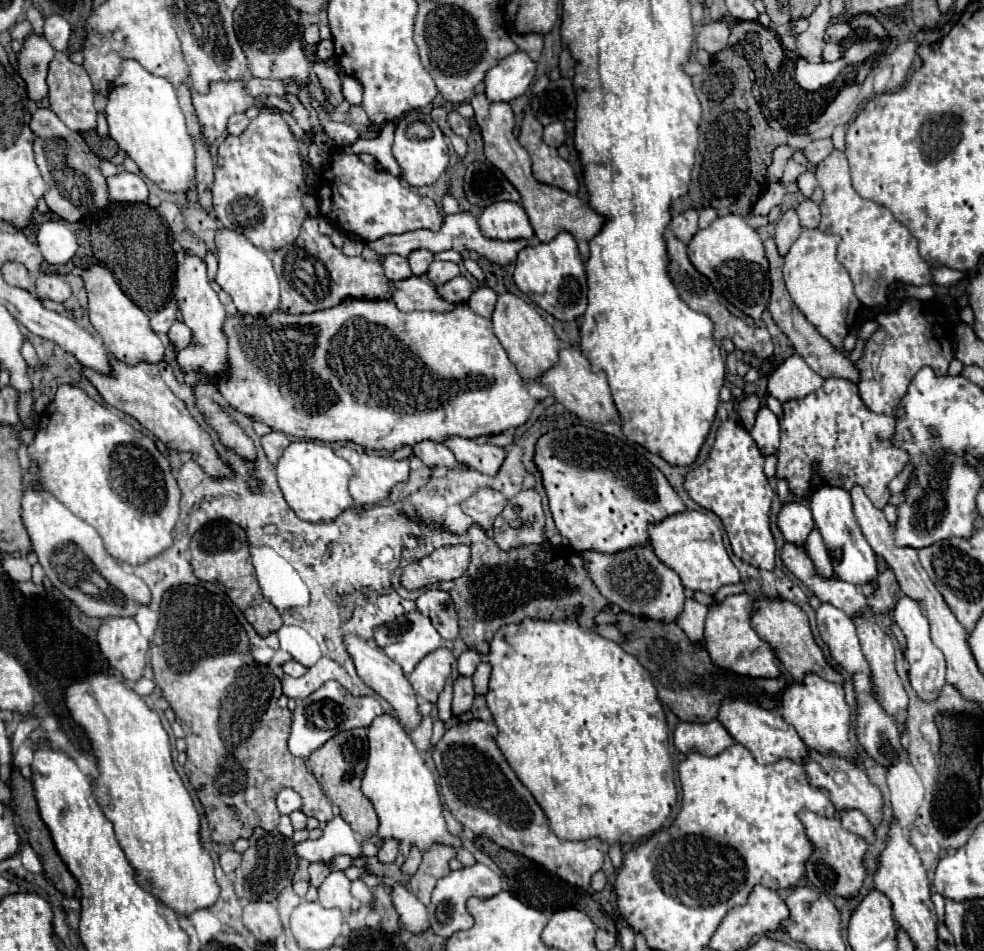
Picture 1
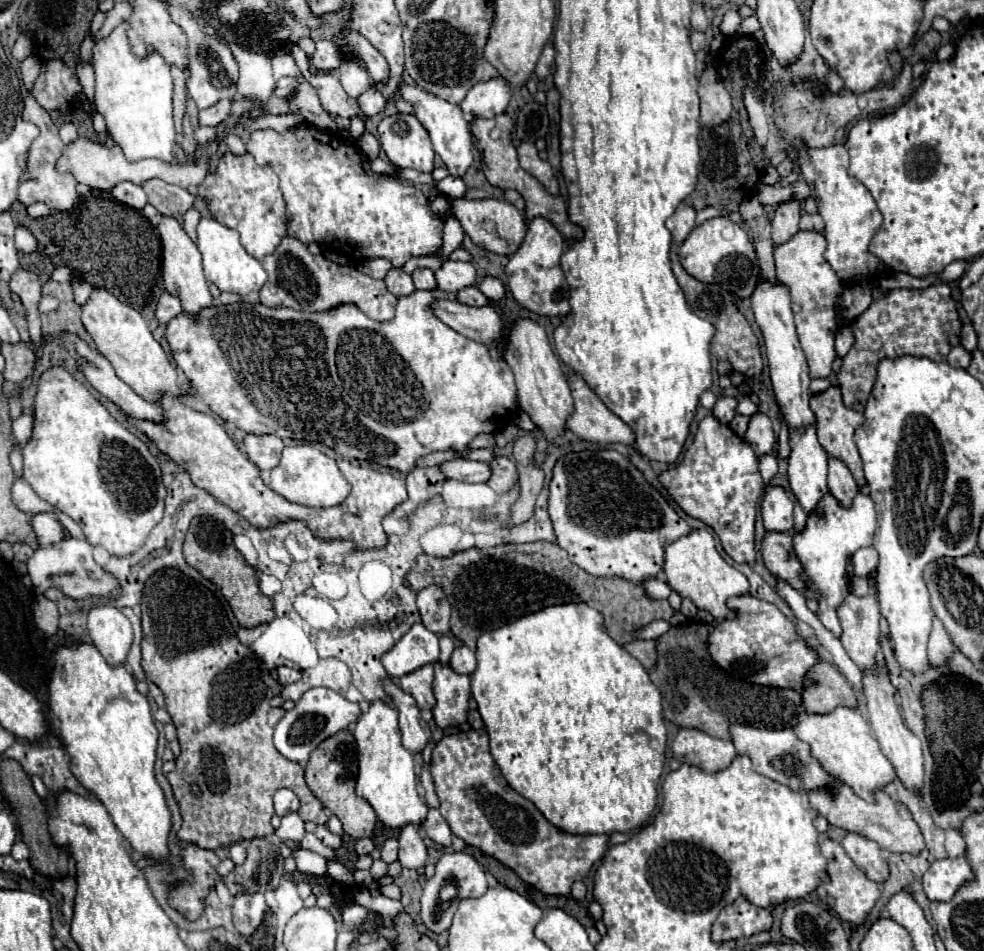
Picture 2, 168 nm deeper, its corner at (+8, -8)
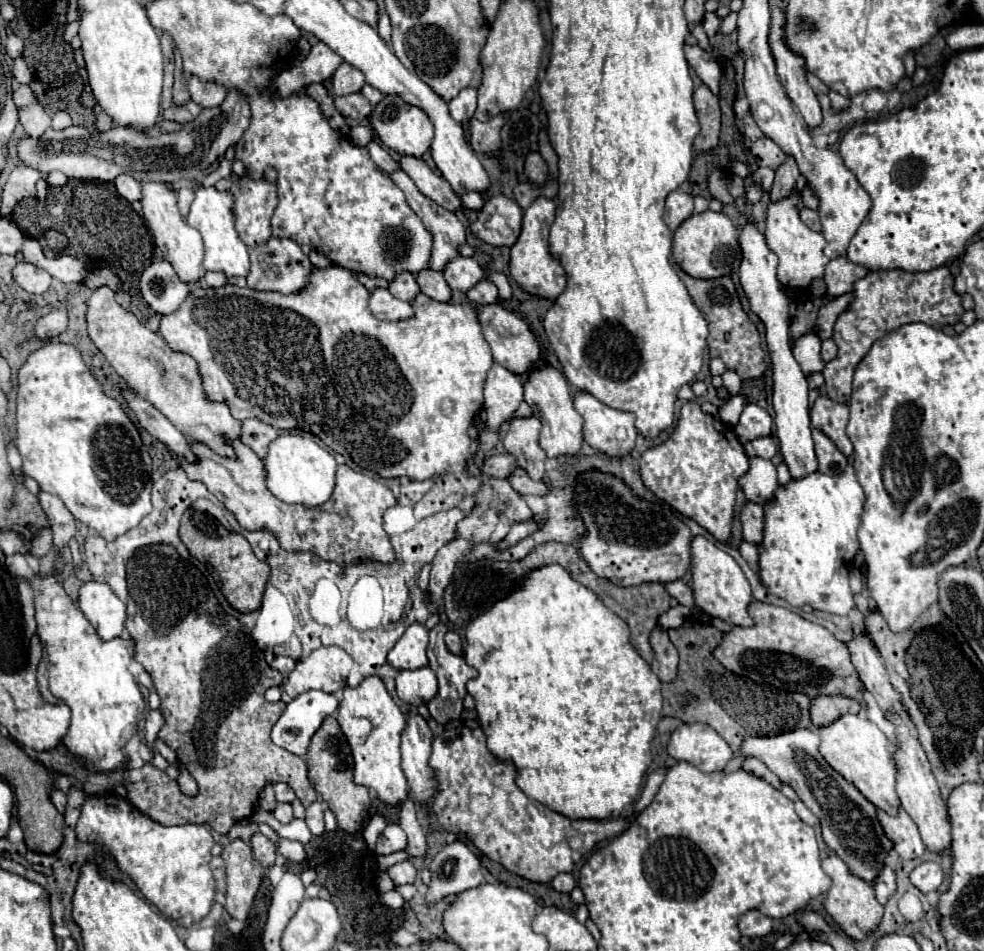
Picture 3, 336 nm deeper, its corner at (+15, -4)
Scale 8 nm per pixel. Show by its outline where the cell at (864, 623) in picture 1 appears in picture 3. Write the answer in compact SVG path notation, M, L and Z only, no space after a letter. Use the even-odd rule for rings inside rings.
M887 715L887 719L895 723L897 735L899 735L899 741L901 741L899 747L897 747L897 753L895 753L895 761L897 761L897 767L899 767L899 773L897 773L897 793L901 797L901 807L917 823L921 839L927 845L927 849L941 855L941 853L949 851L951 843L953 843L947 805L945 805L945 801L943 801L943 797L939 793L939 785L937 785L937 781L935 781L933 773L931 773L931 765L927 761L927 755L925 755L921 743L917 741L911 725L907 721L897 721L897 717L889 717Z

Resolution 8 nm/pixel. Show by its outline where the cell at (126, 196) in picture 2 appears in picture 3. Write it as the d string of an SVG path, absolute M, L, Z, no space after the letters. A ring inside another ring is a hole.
M119 175L119 177L117 177L117 191L119 191L121 197L125 197L129 203L141 199L141 185L139 185L133 177L129 177L129 175Z

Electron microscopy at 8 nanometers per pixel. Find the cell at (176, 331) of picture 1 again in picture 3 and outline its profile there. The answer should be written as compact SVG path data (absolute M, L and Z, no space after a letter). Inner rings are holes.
M329 265L325 269L313 269L307 277L307 285L293 293L293 295L281 295L277 291L255 291L249 287L237 287L237 285L223 285L223 287L207 287L207 289L193 289L185 303L171 315L163 315L161 319L161 335L165 341L169 341L171 349L177 349L181 353L189 353L201 369L201 377L205 381L205 391L213 401L225 401L239 421L247 417L257 417L275 429L301 429L317 435L327 447L341 453L347 451L355 465L361 469L373 471L383 479L395 479L395 477L409 477L415 481L425 481L435 475L445 475L453 465L465 465L469 461L471 451L471 437L469 437L469 425L473 423L473 415L483 407L483 383L485 375L493 365L489 343L483 337L481 323L479 323L479 311L475 305L453 305L453 303L439 303L429 299L427 295L419 295L417 301L413 301L415 317L413 321L379 321L371 309L369 309L369 291L357 281L357 277L341 267L341 265ZM297 313L305 319L297 319ZM321 343L321 347L319 347ZM323 363L329 379L323 379ZM259 375L259 379L257 379ZM441 401L442 410L441 411ZM449 401L453 401L453 405ZM453 410L453 411L452 411ZM444 412L444 413L443 413ZM449 414L449 415L445 415Z

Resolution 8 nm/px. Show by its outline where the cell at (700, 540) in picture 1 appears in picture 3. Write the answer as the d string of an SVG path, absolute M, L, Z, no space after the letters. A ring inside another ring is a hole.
M693 537L691 541L691 575L693 575L693 593L695 603L699 609L703 609L711 617L719 617L727 621L729 625L741 625L751 627L753 619L747 613L749 603L753 601L749 581L745 579L745 573L737 565L737 561L715 547L715 543L707 541L705 537Z

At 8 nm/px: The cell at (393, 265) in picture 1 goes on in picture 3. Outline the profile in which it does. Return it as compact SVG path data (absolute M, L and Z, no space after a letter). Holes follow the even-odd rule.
M401 273L401 275L395 277L395 281L391 281L389 293L391 293L393 297L401 299L401 301L413 303L415 297L421 293L421 289L419 289L413 273Z

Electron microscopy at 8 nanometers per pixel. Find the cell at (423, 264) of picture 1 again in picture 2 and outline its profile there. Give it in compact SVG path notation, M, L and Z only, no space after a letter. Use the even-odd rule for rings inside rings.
M422 267L422 269L416 269L412 273L412 281L414 281L414 287L416 289L434 289L436 287L436 279L434 279L434 273L432 269L428 267Z

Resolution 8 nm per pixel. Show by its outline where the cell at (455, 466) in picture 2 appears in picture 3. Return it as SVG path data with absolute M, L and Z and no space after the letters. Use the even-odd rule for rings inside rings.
M499 453L499 455L491 455L485 459L485 465L481 467L481 475L489 475L489 477L511 477L517 469L517 461L511 453Z

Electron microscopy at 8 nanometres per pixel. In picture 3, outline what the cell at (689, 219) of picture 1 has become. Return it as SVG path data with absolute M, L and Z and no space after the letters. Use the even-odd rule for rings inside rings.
M671 191L665 201L663 221L671 231L675 231L689 215L693 215L693 197L689 193Z

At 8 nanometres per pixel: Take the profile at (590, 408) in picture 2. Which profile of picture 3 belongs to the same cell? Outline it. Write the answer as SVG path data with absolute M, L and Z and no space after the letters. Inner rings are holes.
M577 393L573 405L585 419L585 443L609 457L631 453L637 439L633 413L607 407L589 393Z

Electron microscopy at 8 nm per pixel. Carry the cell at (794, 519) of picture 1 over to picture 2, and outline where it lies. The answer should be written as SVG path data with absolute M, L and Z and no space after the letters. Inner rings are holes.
M768 485L762 499L762 519L766 531L776 531L776 533L792 531L794 527L792 511L794 511L794 501L784 493L784 489Z

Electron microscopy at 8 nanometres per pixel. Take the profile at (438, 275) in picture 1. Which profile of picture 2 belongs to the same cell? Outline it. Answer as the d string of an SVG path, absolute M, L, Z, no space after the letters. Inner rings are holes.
M444 261L436 271L434 271L438 289L442 291L460 291L468 285L474 285L476 279L476 269L472 263L462 263L462 261Z

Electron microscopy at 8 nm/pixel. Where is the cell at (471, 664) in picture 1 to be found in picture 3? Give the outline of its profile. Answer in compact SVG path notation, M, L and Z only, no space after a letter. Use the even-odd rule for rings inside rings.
M449 631L449 633L445 635L445 643L447 643L447 649L449 649L451 653L461 655L461 651L463 651L463 643L461 643L461 637L459 637L455 631Z

